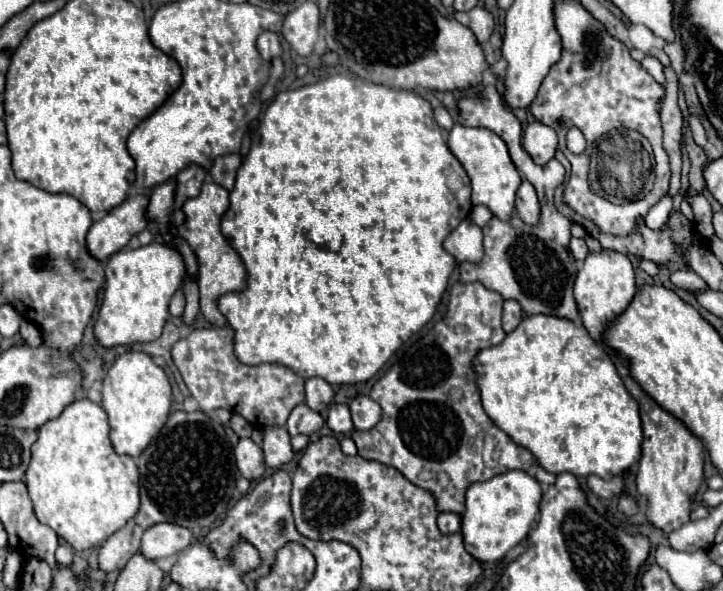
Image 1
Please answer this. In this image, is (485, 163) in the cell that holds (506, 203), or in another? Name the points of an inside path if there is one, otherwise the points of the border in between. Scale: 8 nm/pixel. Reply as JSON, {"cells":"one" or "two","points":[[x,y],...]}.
{"cells":"one","points":[[494,184]]}

